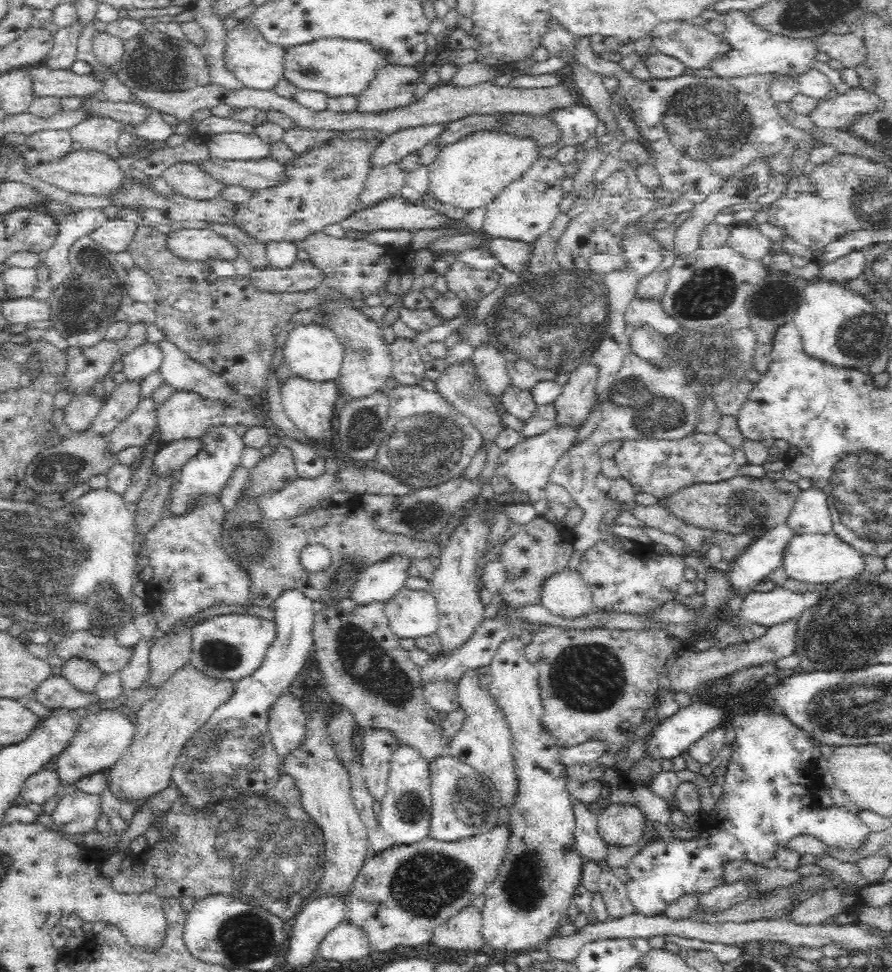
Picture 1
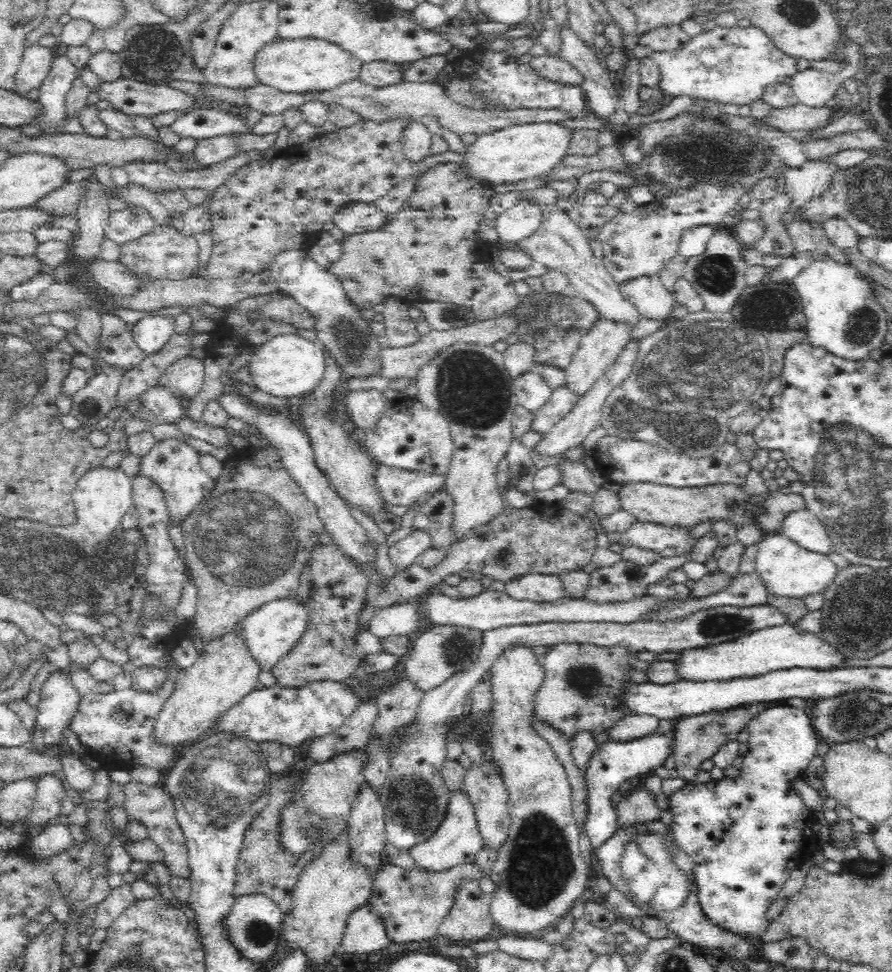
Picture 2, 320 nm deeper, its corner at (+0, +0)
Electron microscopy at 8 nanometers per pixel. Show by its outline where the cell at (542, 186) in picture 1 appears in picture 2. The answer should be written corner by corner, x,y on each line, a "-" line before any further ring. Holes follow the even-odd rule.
528,196
520,198
496,218
498,243
518,242
538,230
543,219
543,207
531,202

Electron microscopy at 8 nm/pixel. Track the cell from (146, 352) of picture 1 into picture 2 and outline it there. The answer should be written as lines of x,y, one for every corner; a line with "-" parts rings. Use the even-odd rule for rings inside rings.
147,316
133,326
133,338
138,349
145,355
160,353
175,335
174,319
163,316

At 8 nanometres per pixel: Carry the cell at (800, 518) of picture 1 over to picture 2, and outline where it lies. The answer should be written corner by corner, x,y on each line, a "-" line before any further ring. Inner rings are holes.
807,507
789,512
782,520
781,532
802,548
827,554
832,551
829,532
825,525

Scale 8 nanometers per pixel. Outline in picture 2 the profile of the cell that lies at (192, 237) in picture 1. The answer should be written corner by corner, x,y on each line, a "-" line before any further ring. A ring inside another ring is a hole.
155,225
150,232
121,247
120,262
138,276
147,274
152,278
179,281
191,279
200,266
198,243
192,234
184,234
175,226

